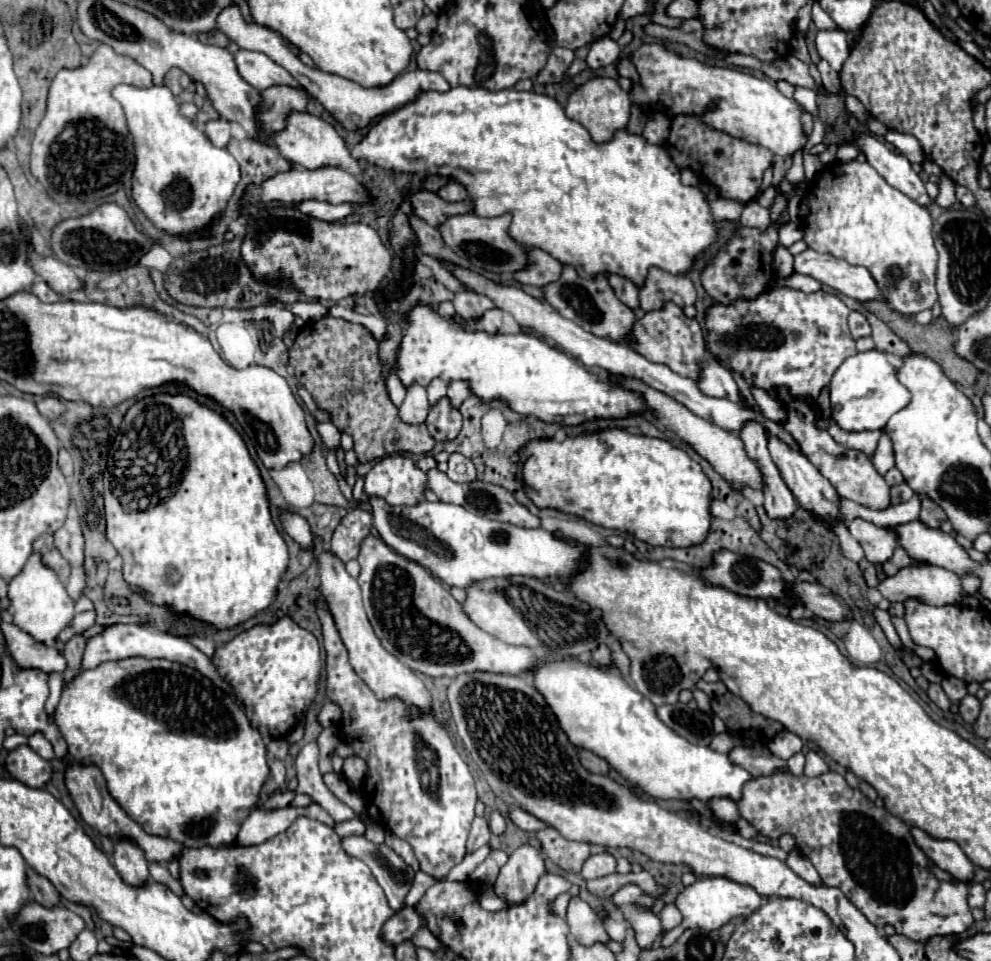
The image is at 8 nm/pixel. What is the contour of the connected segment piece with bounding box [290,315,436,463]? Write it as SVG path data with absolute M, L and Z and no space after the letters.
M330 315L316 323L308 323L290 349L290 365L294 367L298 383L332 415L332 423L338 431L344 431L354 439L354 451L360 463L376 461L396 451L420 455L432 451L436 445L424 423L408 425L398 417L398 409L386 393L378 341L364 325Z

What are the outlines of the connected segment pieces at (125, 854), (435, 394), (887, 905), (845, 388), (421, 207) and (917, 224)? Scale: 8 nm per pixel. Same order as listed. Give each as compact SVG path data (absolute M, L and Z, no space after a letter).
M128 839L114 841L114 867L130 887L142 887L150 877L144 853Z
M434 379L426 389L428 389L428 401L430 403L436 403L440 397L444 397L446 395L446 383L442 381L442 379Z
M792 773L772 775L772 779L756 777L752 779L752 783L748 783L748 787L744 787L744 799L740 799L738 809L742 817L750 821L764 837L778 839L782 833L790 833L796 839L798 851L816 867L822 883L826 887L838 887L840 891L844 891L844 895L850 897L850 901L878 929L892 925L898 935L926 943L936 935L962 935L974 923L974 915L966 903L968 885L952 879L952 875L938 869L924 855L924 851L914 843L910 825L888 813L884 807L874 805L860 793L860 789L852 789L838 773L824 773L820 777L796 777Z
M870 349L848 357L832 375L830 381L830 405L832 419L844 431L870 431L884 429L888 419L910 403L910 391L896 379L896 369L888 361L888 355Z
M418 191L416 195L412 195L412 207L416 207L416 215L422 217L432 227L442 225L448 217L472 213L474 209L470 199L460 201L460 203L448 203L430 191Z
M868 161L836 163L828 187L810 195L810 209L812 213L802 225L810 249L868 267L880 287L888 291L888 305L900 313L916 315L932 309L938 301L938 251L932 239L932 217L916 201L888 185Z

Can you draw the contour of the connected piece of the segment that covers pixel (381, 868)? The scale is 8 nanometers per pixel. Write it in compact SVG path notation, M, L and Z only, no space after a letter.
M342 837L342 849L364 861L380 887L384 889L388 903L394 911L402 911L406 895L412 887L414 869L404 863L388 845L374 845L366 837Z

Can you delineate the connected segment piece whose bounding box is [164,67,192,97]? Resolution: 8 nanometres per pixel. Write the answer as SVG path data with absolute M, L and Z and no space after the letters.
M178 67L170 69L170 71L166 73L166 77L164 77L164 85L170 87L170 91L174 93L174 97L178 97L178 95L182 93L182 89L186 89L186 87L190 85L190 81L192 81L192 79L190 79L182 69L178 69Z

